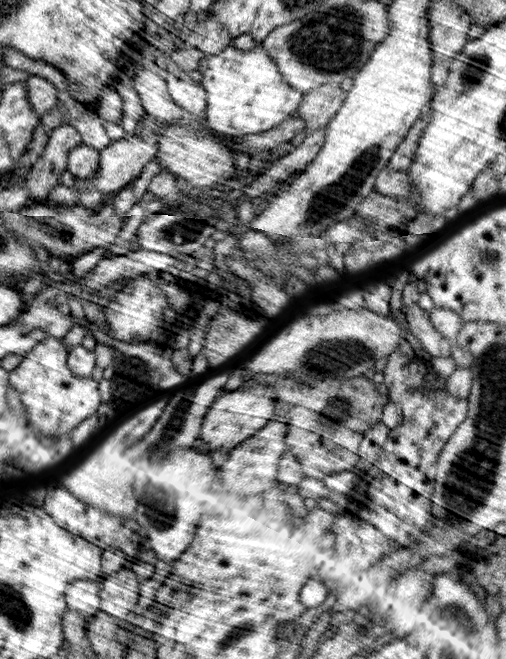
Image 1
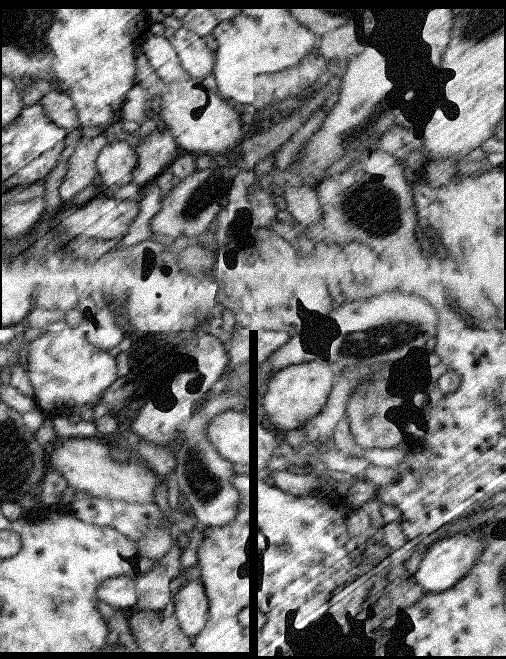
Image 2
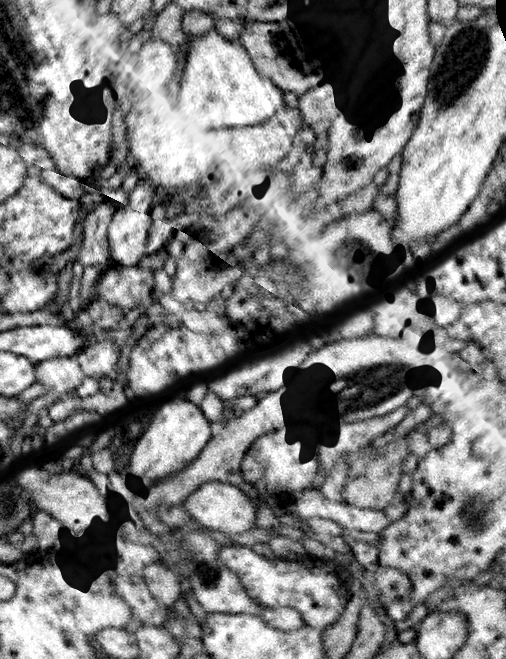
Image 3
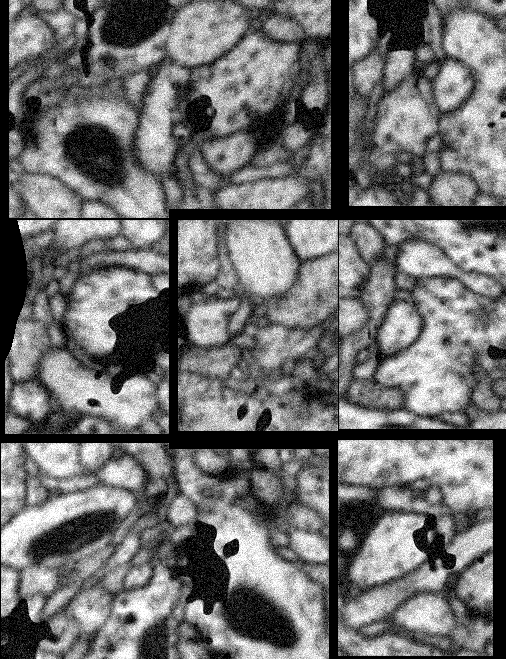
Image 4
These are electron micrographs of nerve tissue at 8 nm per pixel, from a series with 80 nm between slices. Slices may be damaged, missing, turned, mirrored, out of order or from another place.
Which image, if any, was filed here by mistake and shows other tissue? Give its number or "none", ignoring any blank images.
none

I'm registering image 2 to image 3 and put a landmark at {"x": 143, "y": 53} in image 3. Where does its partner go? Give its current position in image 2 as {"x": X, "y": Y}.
{"x": 176, "y": 39}

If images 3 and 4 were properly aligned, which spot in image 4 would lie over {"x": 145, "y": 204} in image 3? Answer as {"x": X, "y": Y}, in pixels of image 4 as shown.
{"x": 246, "y": 312}

